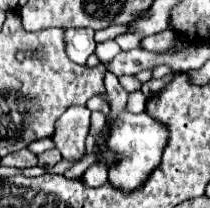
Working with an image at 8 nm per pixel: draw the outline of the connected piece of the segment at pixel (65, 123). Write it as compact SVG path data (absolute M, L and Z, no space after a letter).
M71 106L59 120L53 142L65 160L79 160L85 154L85 138L89 134L91 110L87 106Z

